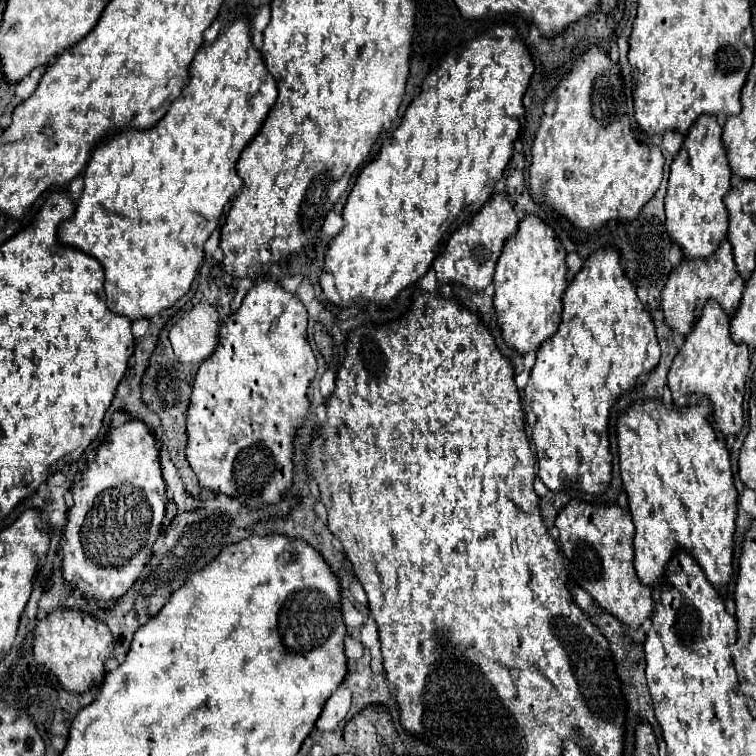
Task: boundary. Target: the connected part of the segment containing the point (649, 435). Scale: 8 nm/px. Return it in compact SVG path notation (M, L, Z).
M645 401L645 403L637 403L633 407L629 407L625 413L619 415L617 419L617 443L619 443L619 459L621 459L621 479L623 479L623 487L627 491L627 499L629 499L629 509L631 509L631 517L635 523L635 571L637 577L643 585L647 587L663 587L667 585L665 581L665 567L667 563L673 559L673 553L677 549L687 551L691 557L695 557L695 561L699 563L699 567L705 571L707 579L719 589L723 585L729 583L729 579L733 577L733 535L735 535L735 519L737 519L737 489L733 485L733 473L731 473L731 463L729 463L729 451L725 447L725 437L713 429L711 425L711 407L709 403L701 401L697 407L673 407L673 405L663 405L661 401Z

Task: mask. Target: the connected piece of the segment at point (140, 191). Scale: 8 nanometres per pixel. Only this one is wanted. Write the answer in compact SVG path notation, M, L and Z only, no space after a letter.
M239 19L223 35L219 35L211 45L203 45L197 51L197 55L195 55L195 59L193 59L193 63L189 67L189 83L185 85L181 95L171 103L167 115L153 129L149 129L149 131L123 131L123 133L115 135L113 139L107 139L103 145L97 147L97 151L93 153L93 159L85 167L85 173L83 173L85 189L83 189L83 193L81 193L77 205L75 205L75 213L59 229L59 243L67 245L67 247L73 247L73 249L79 249L79 251L95 257L101 263L101 267L105 271L107 305L109 305L109 309L113 313L125 315L131 321L153 319L155 315L159 315L161 311L171 307L177 299L181 299L189 291L189 287L191 287L191 283L193 283L193 279L197 275L197 269L199 269L199 265L203 261L203 243L219 227L219 219L221 219L221 215L225 211L225 205L243 187L243 179L237 175L237 169L235 169L237 159L239 159L241 151L247 147L247 143L251 143L253 137L259 133L259 129L261 129L261 125L263 125L263 121L267 117L267 111L273 107L275 99L277 99L275 79L269 75L269 71L265 69L261 53L255 51L253 43L251 43L251 33L249 33L247 21Z

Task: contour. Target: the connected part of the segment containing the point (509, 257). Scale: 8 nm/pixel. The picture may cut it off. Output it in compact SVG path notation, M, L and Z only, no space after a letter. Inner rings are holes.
M525 215L515 237L509 237L495 269L493 307L507 347L521 355L537 353L561 323L561 297L567 289L565 249L539 217Z

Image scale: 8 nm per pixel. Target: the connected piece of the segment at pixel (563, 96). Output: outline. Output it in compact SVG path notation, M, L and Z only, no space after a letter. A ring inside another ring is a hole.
M589 47L585 55L575 61L571 73L557 85L551 97L545 101L541 127L531 147L529 187L539 203L549 205L553 211L563 215L579 231L593 233L605 227L609 221L637 219L641 207L655 195L663 177L663 155L657 147L653 151L647 145L637 143L623 95L621 69L613 63L605 49Z

